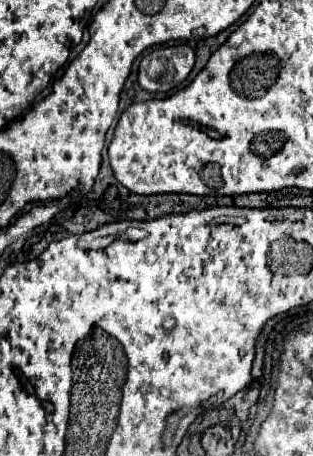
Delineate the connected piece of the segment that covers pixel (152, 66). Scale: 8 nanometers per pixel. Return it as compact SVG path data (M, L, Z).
M186 44L162 46L146 54L138 68L138 84L146 92L170 92L194 68L194 52Z

